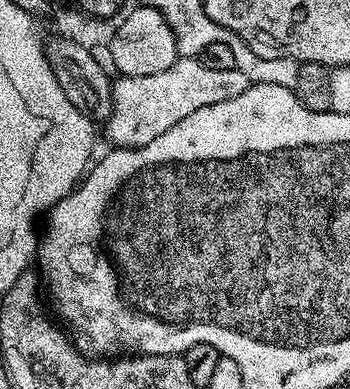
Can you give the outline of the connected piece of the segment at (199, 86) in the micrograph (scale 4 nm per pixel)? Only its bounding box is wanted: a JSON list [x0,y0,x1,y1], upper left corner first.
[103,57,250,148]

